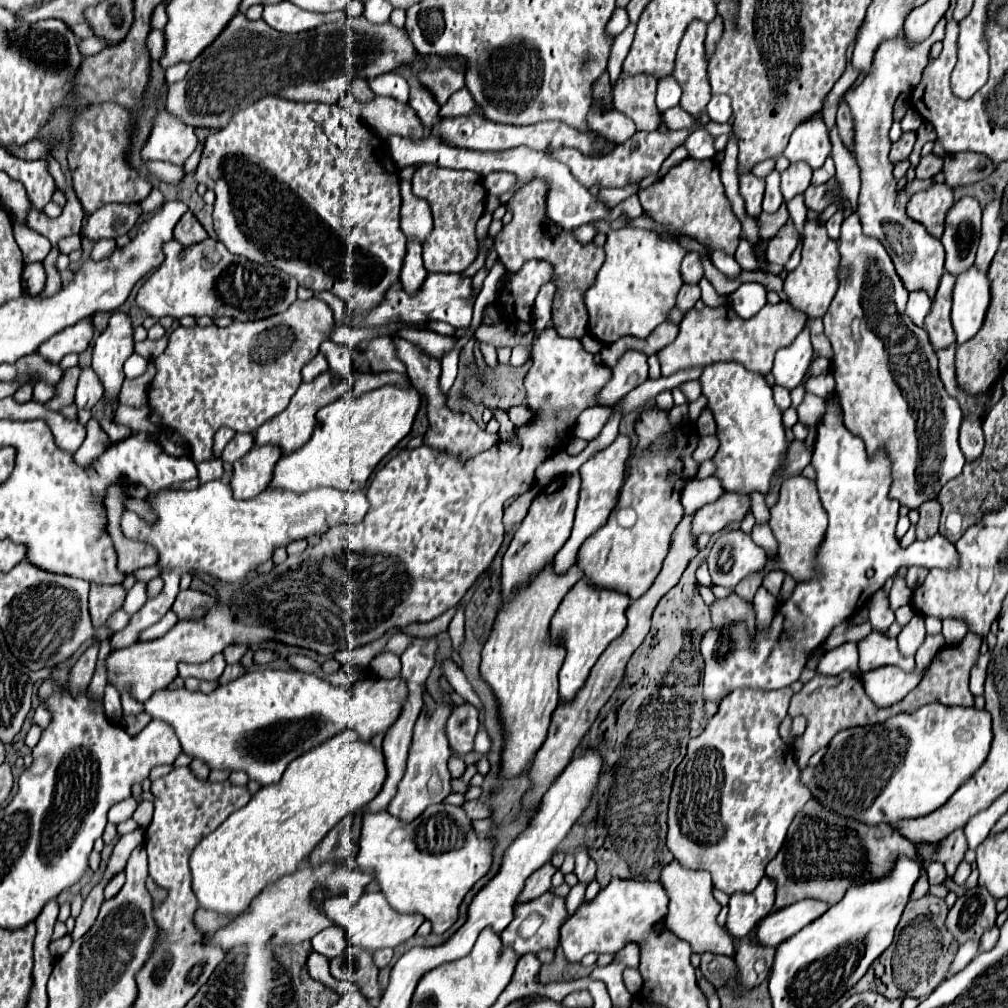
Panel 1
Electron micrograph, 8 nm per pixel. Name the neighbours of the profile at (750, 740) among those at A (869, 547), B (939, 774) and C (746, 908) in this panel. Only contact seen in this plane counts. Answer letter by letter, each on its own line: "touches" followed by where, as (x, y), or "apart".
A: touches (758, 689)
B: touches (804, 784)
C: touches (751, 890)

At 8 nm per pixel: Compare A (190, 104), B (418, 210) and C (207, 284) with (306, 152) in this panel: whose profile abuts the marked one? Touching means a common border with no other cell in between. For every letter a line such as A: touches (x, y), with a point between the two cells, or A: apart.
A: touches (243, 108)
B: touches (399, 216)
C: touches (258, 262)

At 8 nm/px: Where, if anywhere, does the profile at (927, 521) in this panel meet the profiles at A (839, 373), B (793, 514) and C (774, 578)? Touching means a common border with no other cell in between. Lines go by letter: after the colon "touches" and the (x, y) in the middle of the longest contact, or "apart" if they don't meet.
A: touches (926, 501)
B: apart
C: apart

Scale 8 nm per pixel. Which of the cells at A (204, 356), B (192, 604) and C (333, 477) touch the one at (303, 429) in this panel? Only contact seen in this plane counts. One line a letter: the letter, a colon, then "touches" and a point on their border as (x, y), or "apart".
A: touches (279, 412)
B: apart
C: touches (315, 424)

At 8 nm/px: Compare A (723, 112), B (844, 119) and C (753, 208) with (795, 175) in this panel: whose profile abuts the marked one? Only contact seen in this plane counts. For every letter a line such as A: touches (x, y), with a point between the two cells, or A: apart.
A: apart
B: apart
C: apart

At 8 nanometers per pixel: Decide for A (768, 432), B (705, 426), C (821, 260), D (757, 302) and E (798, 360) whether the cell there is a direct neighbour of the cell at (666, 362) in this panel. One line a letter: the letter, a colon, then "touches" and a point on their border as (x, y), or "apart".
A: touches (736, 362)
B: apart
C: touches (797, 308)
D: touches (741, 316)
E: touches (785, 346)

